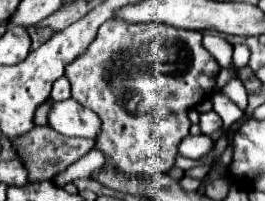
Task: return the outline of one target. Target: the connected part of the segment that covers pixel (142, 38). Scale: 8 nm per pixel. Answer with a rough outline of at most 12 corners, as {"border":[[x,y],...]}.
{"border":[[108,19],[66,67],[96,149],[162,175],[220,65],[202,33]]}

